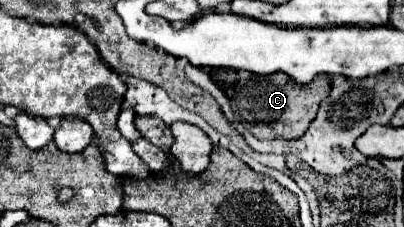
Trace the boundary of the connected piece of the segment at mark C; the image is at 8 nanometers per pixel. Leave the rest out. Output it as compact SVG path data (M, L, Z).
M285 73L271 75L253 75L247 81L239 81L235 85L235 95L231 99L231 107L235 119L249 129L257 139L297 139L311 125L317 115L319 103L331 93L331 77L317 75L309 85L301 85L293 81Z

